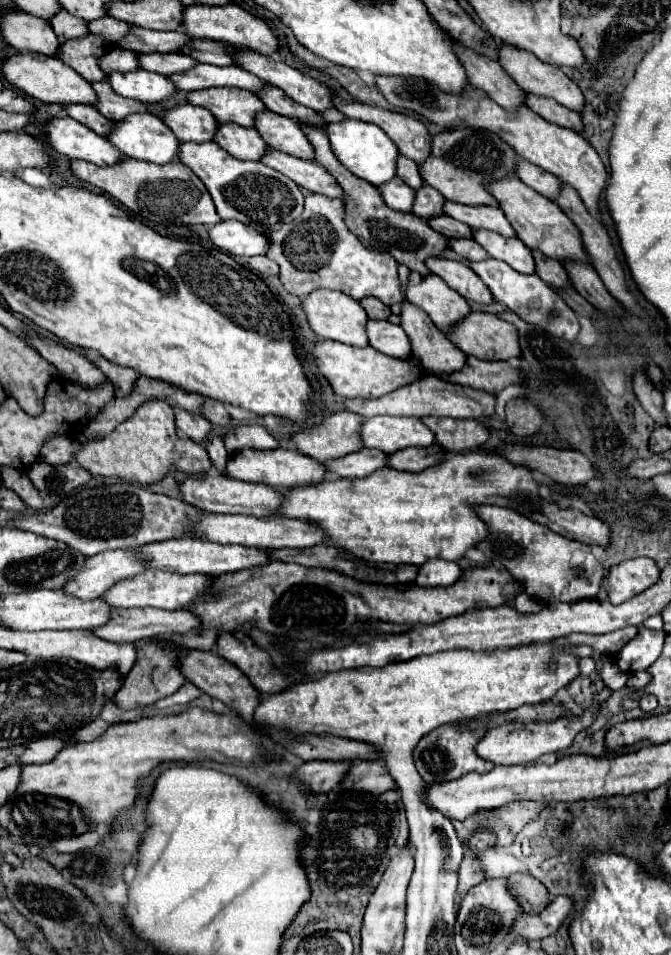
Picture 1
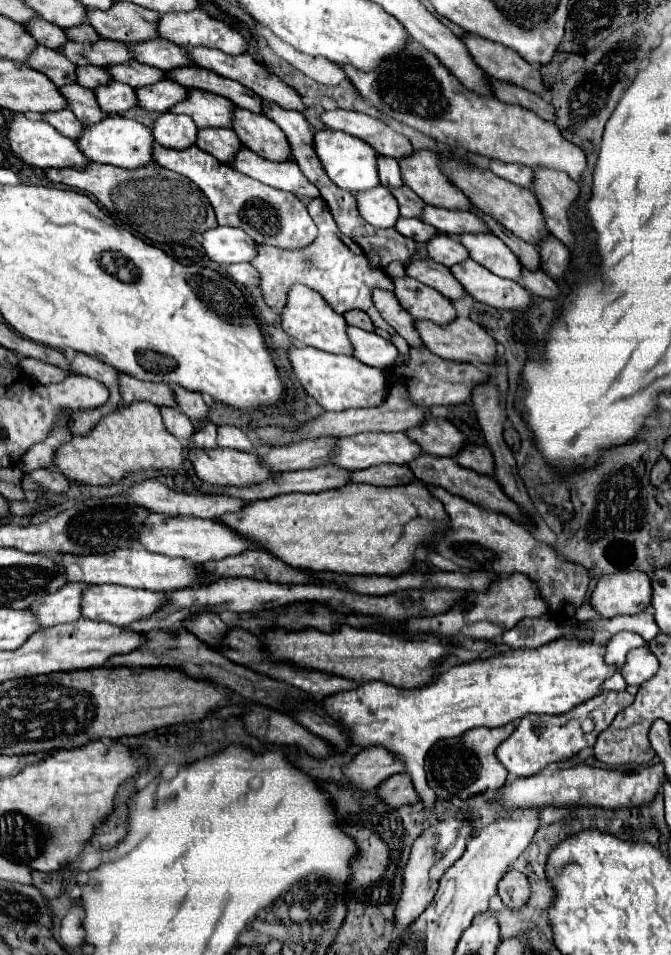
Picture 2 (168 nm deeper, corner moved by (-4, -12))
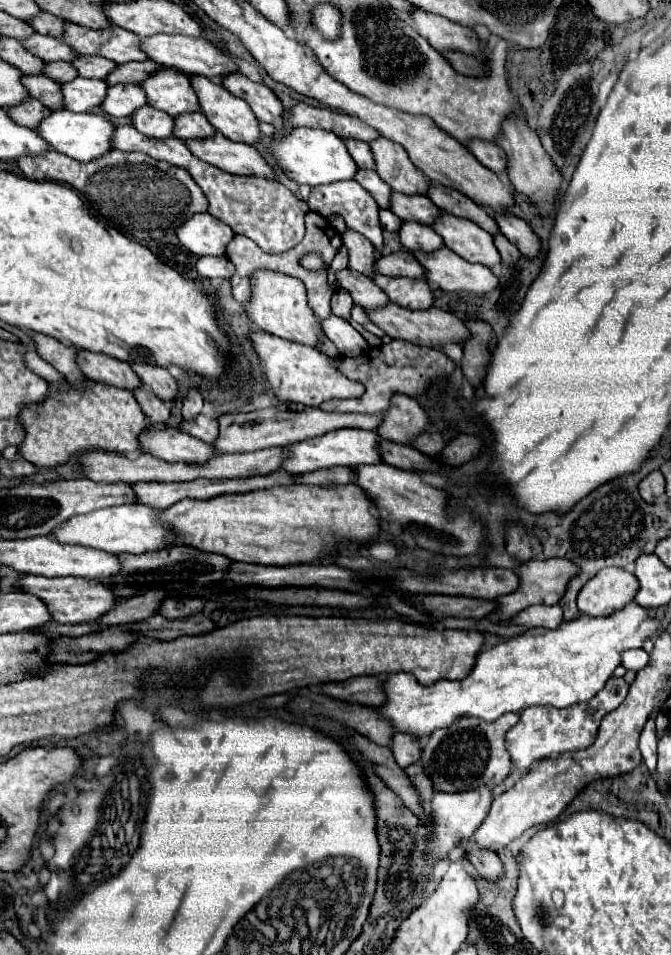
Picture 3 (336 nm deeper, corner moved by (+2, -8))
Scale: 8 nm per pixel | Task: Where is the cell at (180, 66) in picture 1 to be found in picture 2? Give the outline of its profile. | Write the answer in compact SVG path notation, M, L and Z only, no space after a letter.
M136 60L116 64L116 66L108 66L108 72L112 74L112 78L116 82L124 82L124 84L128 84L132 88L150 86L150 84L156 84L156 82L168 78L164 70L156 70L154 66L144 66L144 64L136 62Z

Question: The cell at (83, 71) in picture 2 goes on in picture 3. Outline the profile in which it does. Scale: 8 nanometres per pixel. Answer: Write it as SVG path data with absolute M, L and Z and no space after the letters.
M60 60L58 62L48 62L46 70L42 70L42 74L52 78L54 82L70 82L78 76L76 70L70 66L70 62L60 62Z

